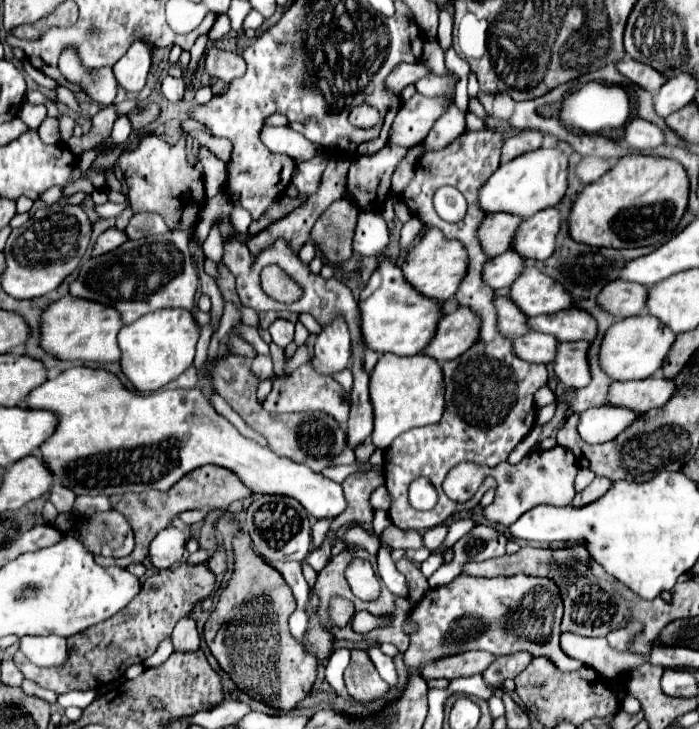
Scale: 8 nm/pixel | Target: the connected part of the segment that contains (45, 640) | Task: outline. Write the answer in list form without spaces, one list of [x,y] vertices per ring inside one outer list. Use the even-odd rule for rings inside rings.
[[[22,636],[20,652],[36,666],[58,666],[68,658],[66,638],[58,636]]]

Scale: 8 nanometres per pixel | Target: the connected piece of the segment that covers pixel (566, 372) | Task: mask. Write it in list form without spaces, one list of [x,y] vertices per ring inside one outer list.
[[[560,342],[554,360],[554,372],[562,384],[568,388],[584,388],[590,384],[590,364],[588,364],[588,342]]]

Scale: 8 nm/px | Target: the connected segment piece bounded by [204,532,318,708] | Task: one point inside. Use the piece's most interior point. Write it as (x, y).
(248, 634)

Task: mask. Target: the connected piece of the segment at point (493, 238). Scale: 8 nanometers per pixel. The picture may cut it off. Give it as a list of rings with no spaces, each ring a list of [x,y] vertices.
[[[508,212],[488,214],[488,218],[484,218],[484,222],[480,226],[480,242],[482,242],[482,248],[486,250],[486,254],[490,258],[494,258],[494,256],[510,250],[514,244],[514,238],[516,238],[516,230],[520,228],[522,222],[524,222],[524,218],[520,218],[516,214],[508,214]]]

